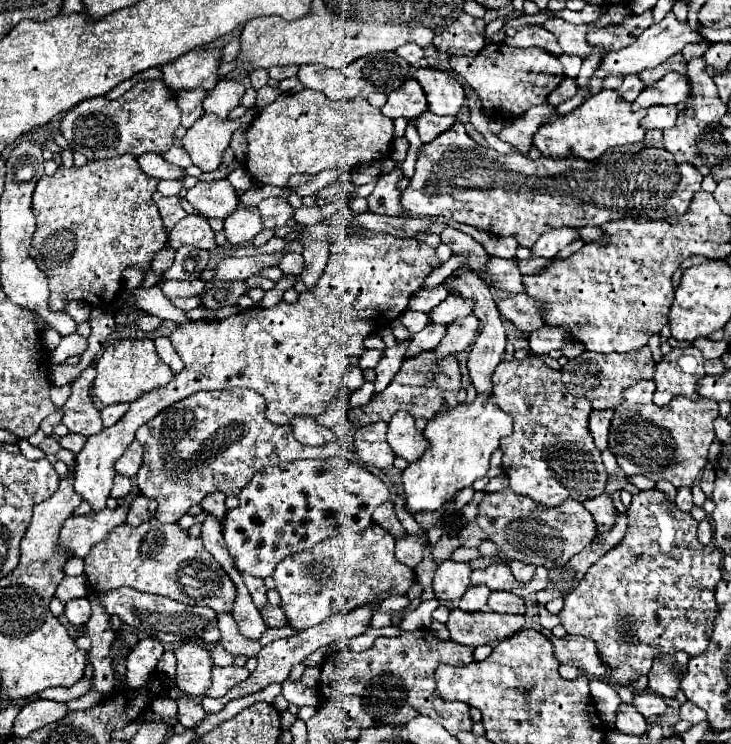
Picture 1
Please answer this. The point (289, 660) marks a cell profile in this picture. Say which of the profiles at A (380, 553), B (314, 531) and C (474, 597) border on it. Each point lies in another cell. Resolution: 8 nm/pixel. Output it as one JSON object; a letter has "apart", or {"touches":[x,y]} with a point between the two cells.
{"A":{"touches":[338,613]},"B":"apart","C":"apart"}

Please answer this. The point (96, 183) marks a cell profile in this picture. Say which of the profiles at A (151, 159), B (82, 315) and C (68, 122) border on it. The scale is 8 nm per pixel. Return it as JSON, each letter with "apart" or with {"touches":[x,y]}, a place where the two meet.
{"A":{"touches":[144,171]},"B":{"touches":[78,300]},"C":{"touches":[113,158]}}

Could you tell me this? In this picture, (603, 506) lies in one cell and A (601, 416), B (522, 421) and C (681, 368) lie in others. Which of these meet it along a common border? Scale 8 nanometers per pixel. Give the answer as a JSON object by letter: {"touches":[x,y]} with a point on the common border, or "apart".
{"A":"apart","B":{"touches":[593,497]},"C":"apart"}

